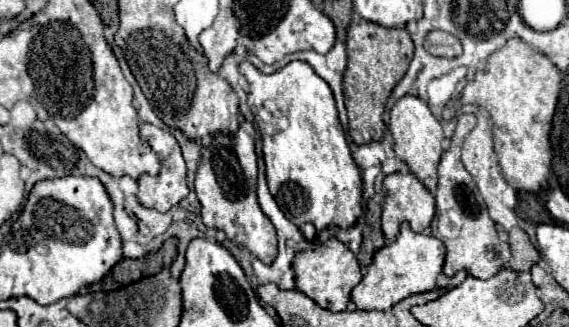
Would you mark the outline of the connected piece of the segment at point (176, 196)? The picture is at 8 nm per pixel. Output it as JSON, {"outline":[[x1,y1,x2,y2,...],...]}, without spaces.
{"outline":[[149,123,141,125,139,135,151,145,151,149,157,153,159,163,161,163,161,171,157,177,151,177,151,175,139,177,139,193,137,193,139,203,143,207,153,207,157,211,169,211,171,207,175,207,181,199,185,199,189,195,189,187,185,183,185,161,181,157,181,149,169,131,163,131,163,129,149,125]]}

